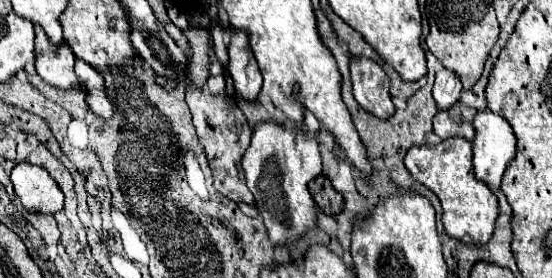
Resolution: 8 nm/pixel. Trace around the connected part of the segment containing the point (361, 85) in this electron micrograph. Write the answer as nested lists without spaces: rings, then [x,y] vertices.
[[[351,57],[349,69],[357,103],[375,117],[391,117],[395,113],[395,107],[389,95],[389,77],[381,69],[381,65],[367,57]]]

